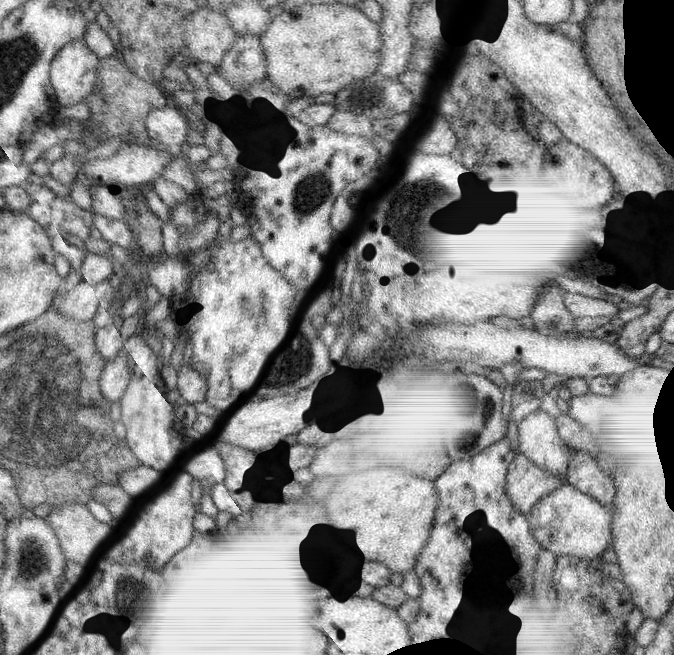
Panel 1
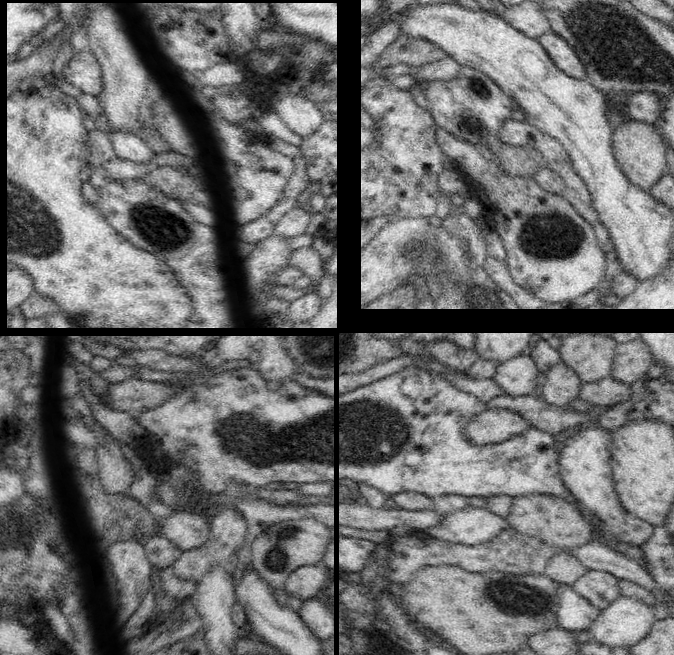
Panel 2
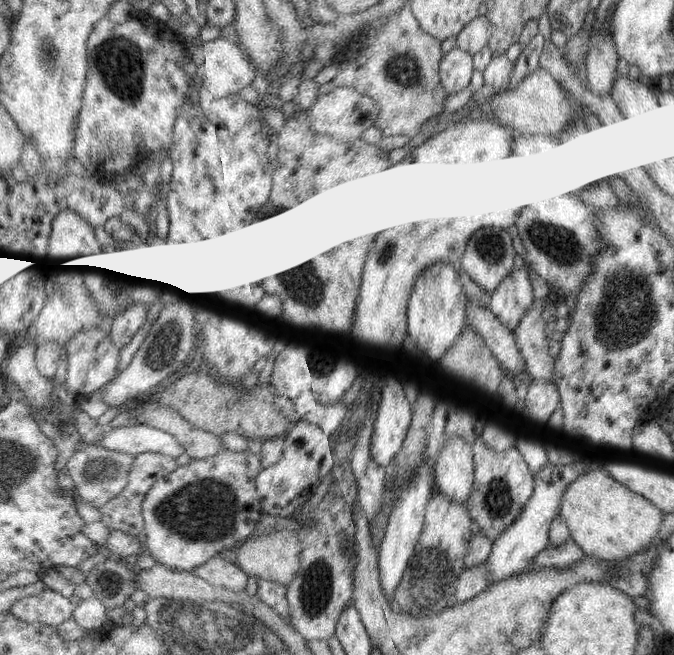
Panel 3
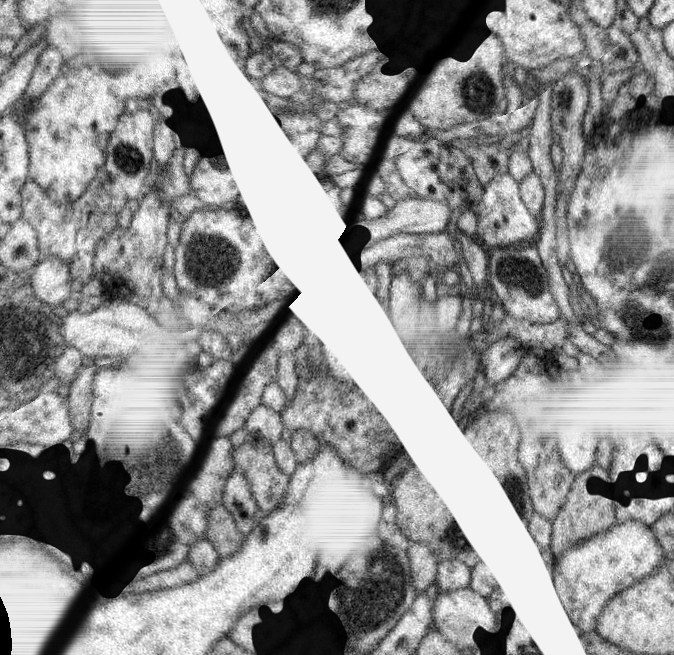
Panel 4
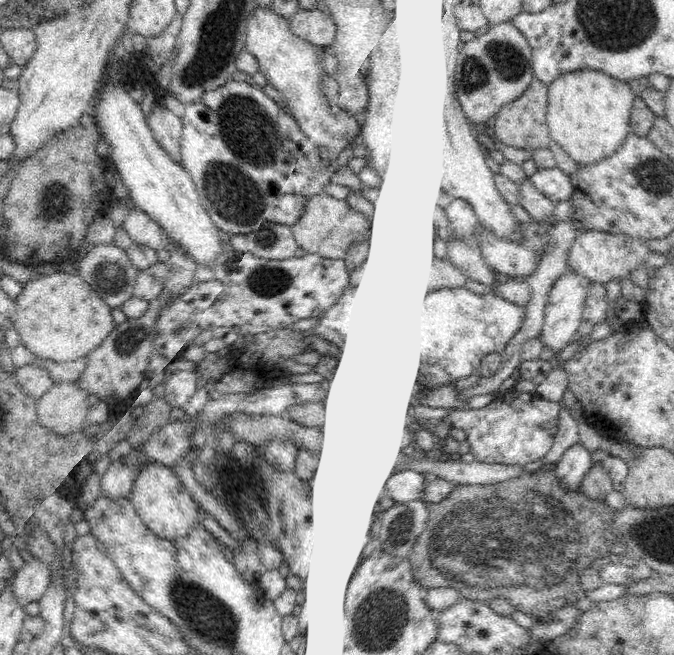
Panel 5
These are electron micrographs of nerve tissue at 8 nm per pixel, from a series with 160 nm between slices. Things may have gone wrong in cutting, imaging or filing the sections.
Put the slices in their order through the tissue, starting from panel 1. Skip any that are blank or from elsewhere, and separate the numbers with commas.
1, 5, 3, 2, 4

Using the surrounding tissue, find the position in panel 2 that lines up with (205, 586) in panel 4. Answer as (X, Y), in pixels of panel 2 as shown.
(600, 190)

